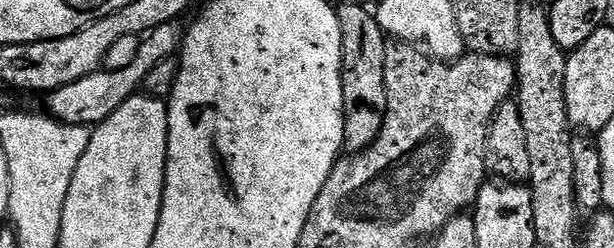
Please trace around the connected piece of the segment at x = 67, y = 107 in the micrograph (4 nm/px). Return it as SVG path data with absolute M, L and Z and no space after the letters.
M173 22L166 26L158 26L153 32L147 33L141 39L136 57L122 70L101 70L94 74L86 74L86 78L78 78L78 82L70 82L70 86L62 86L58 90L47 93L47 115L62 124L83 124L95 126L102 123L122 102L141 91L146 74L158 66L167 56L176 56L184 43L185 29L179 28L179 23Z

